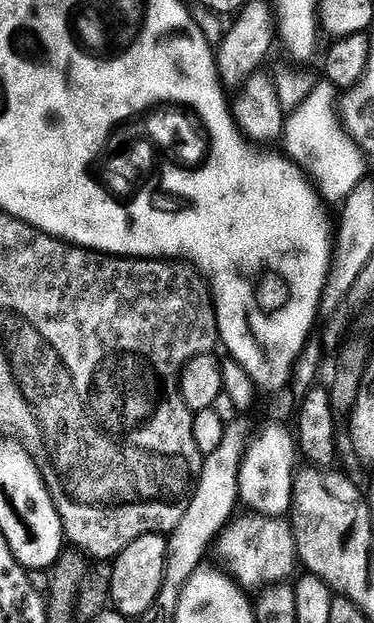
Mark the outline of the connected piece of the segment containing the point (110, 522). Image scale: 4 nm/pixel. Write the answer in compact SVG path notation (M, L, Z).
M50 477L47 485L49 487L49 497L52 498L54 506L57 507L61 523L65 529L65 537L70 543L73 542L81 550L86 550L93 557L93 560L113 560L121 553L126 542L134 542L139 536L144 534L164 534L166 536L173 533L174 528L183 520L185 513L179 506L135 506L135 508L123 508L117 510L115 514L97 512L93 502L83 502L77 500L77 496L71 494L69 488L59 484L59 479Z

